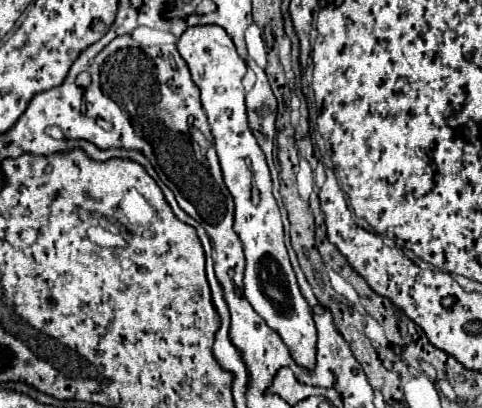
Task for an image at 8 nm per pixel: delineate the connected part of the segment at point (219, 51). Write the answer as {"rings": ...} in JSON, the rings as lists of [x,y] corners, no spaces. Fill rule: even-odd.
{"rings":[[[220,25],[188,27],[178,39],[178,51],[190,67],[192,81],[200,89],[202,107],[206,111],[214,135],[214,147],[224,173],[224,183],[234,197],[234,205],[236,205],[234,231],[242,241],[244,255],[246,255],[244,297],[250,301],[254,311],[266,321],[266,325],[282,337],[282,341],[290,349],[292,359],[300,367],[312,371],[316,367],[318,335],[316,335],[312,311],[298,289],[296,275],[292,271],[288,251],[284,247],[284,229],[282,229],[278,203],[272,195],[270,171],[264,153],[258,147],[256,137],[252,135],[248,125],[244,87],[242,87],[242,77],[246,75],[246,63],[236,53],[232,39]]]}

